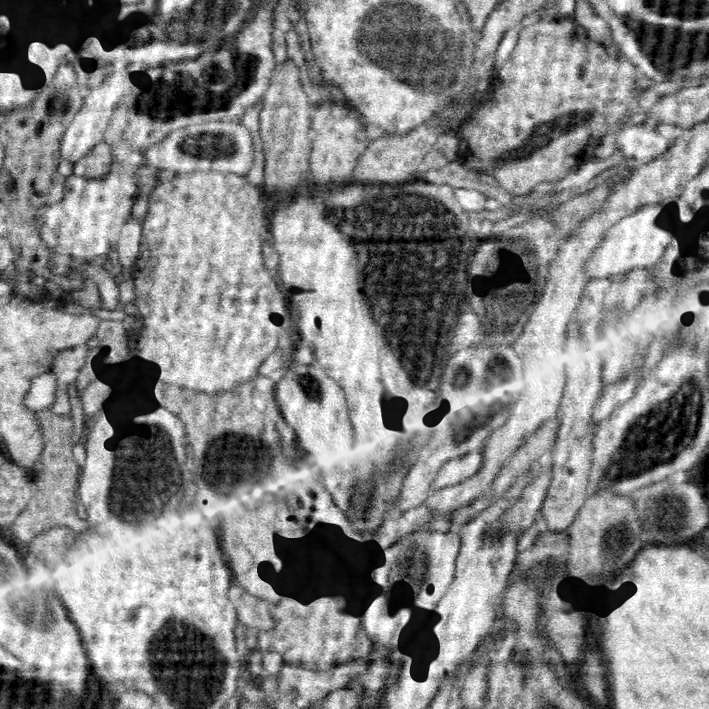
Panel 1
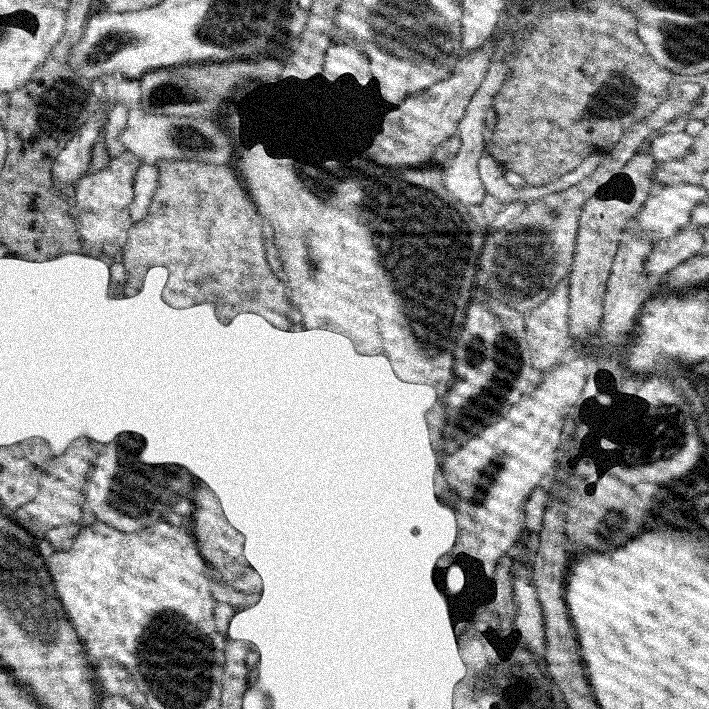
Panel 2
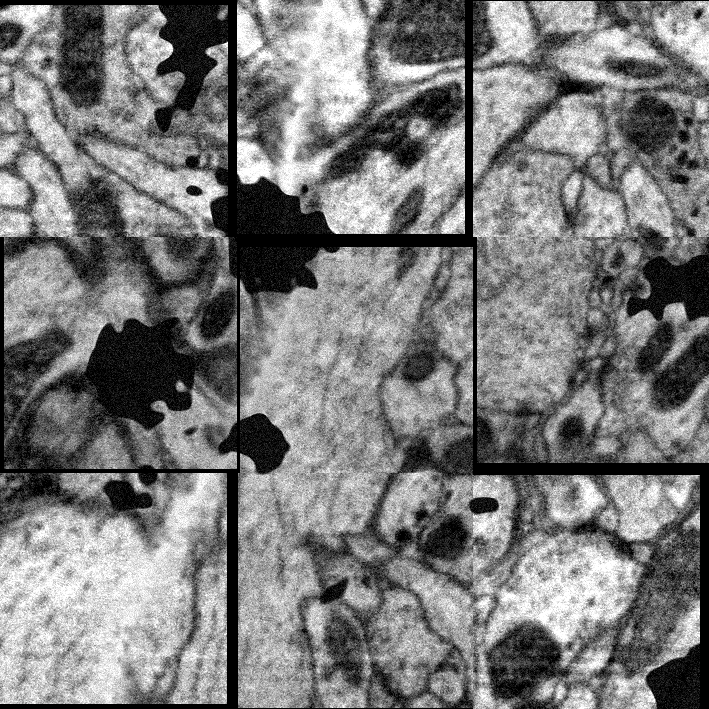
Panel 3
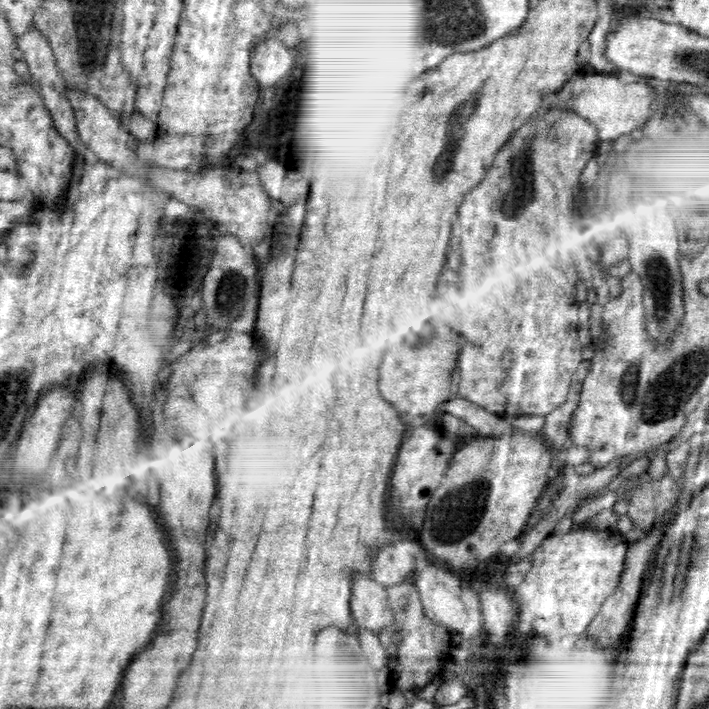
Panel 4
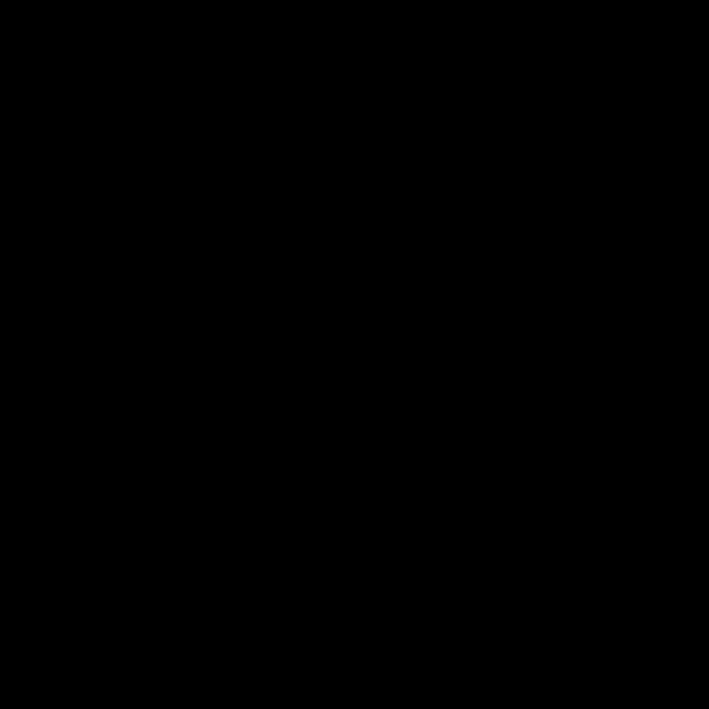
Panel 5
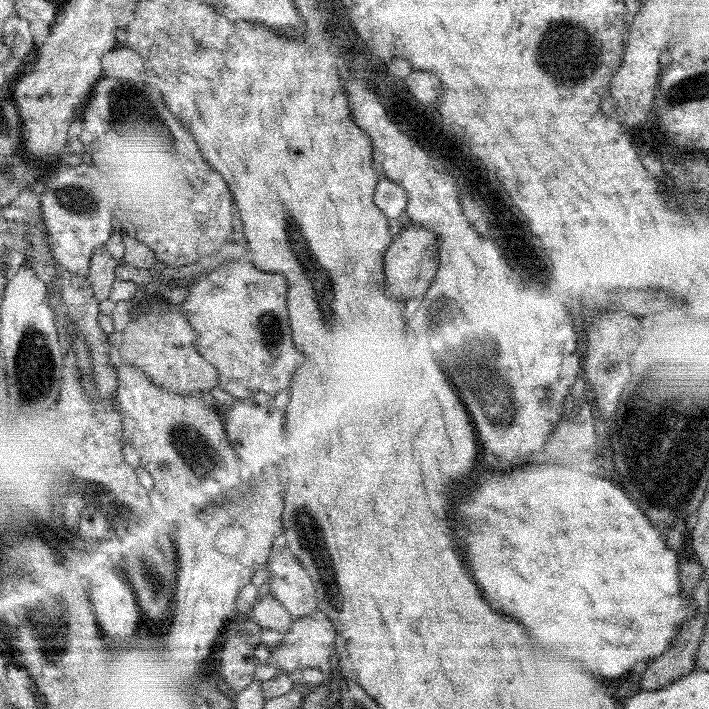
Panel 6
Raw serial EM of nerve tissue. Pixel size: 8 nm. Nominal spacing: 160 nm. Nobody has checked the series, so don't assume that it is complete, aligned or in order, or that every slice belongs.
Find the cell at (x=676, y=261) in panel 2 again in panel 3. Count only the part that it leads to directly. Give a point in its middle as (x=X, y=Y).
(x=11, y=228)

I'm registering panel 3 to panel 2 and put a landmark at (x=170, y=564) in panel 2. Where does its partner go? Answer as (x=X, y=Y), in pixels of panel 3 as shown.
(x=526, y=574)

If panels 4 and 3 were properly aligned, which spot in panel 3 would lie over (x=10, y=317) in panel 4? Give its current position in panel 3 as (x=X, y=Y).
(x=10, y=308)

